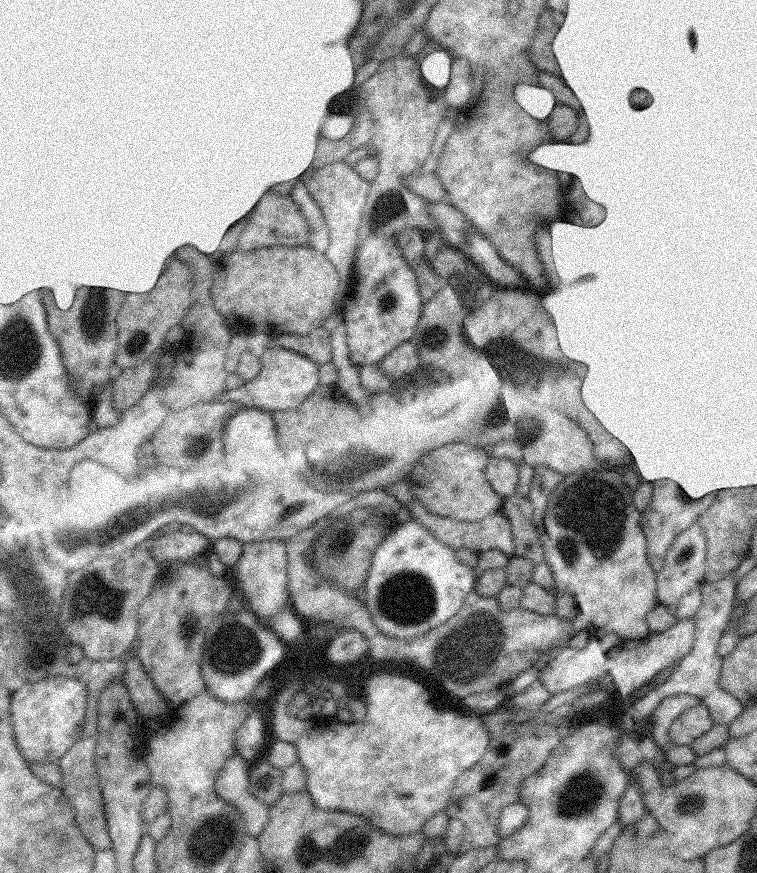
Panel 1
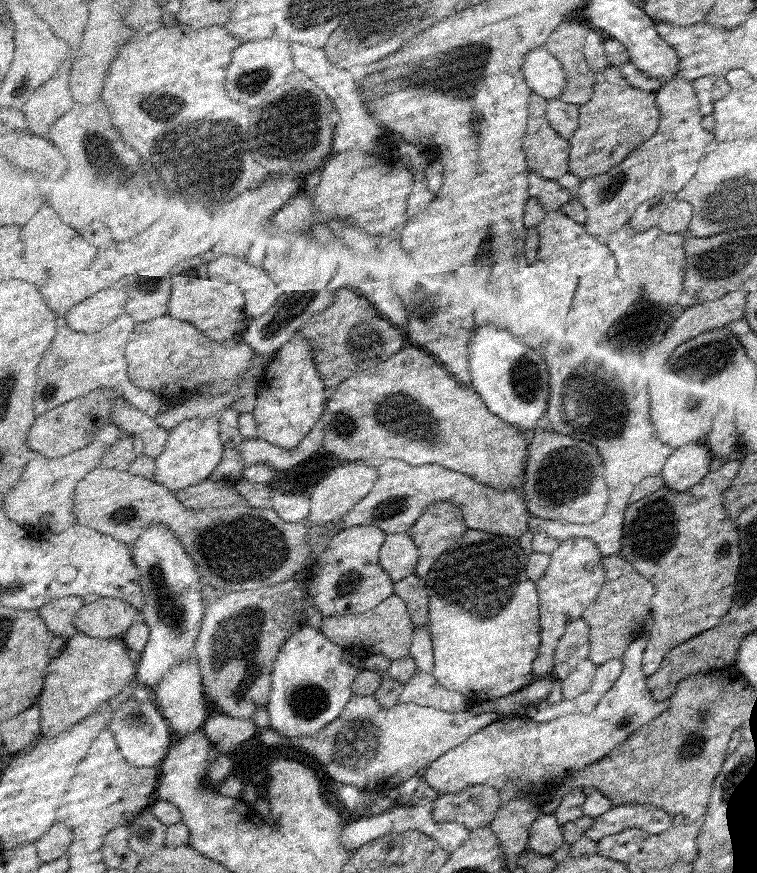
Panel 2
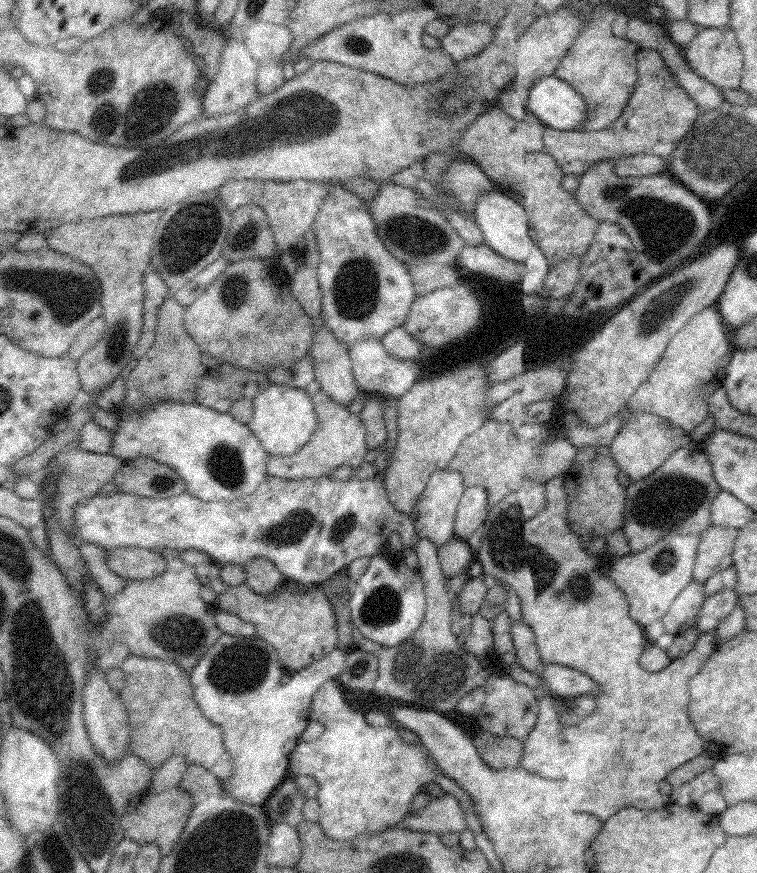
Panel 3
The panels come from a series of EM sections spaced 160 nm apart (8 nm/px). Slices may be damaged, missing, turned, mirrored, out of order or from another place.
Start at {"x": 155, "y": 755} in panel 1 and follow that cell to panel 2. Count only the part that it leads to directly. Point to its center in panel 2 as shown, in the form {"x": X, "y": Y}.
{"x": 103, "y": 792}

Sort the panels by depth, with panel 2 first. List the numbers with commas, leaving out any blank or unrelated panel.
2, 1, 3

